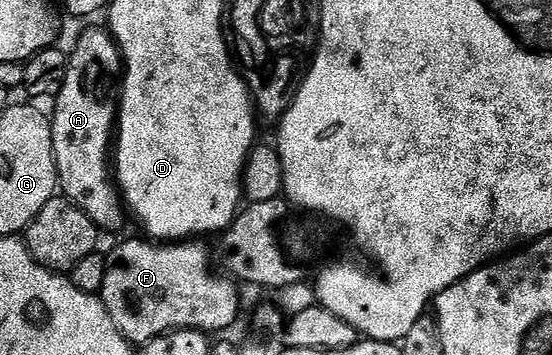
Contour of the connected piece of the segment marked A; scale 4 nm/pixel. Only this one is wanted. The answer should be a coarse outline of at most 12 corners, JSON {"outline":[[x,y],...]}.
{"outline":[[108,29],[68,51],[52,103],[59,190],[96,224],[127,211],[111,173],[121,52]]}

